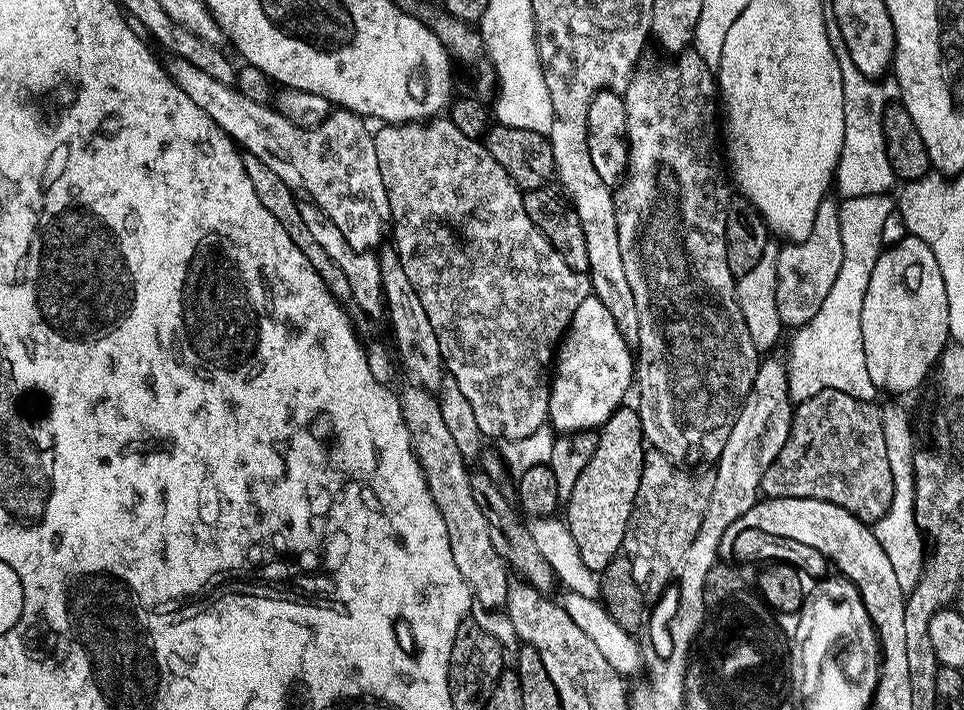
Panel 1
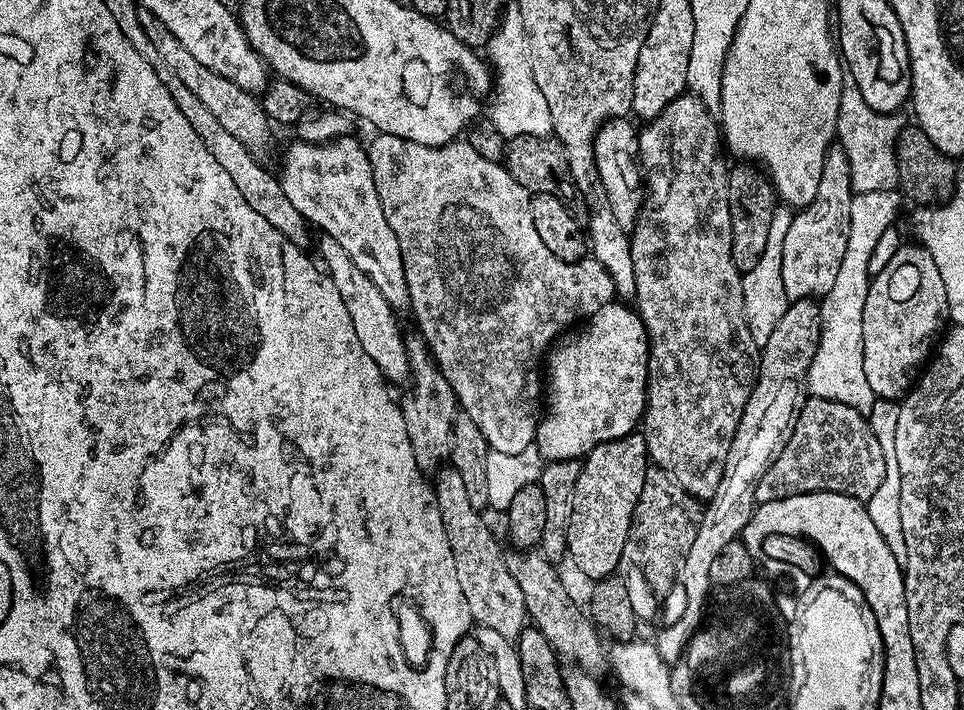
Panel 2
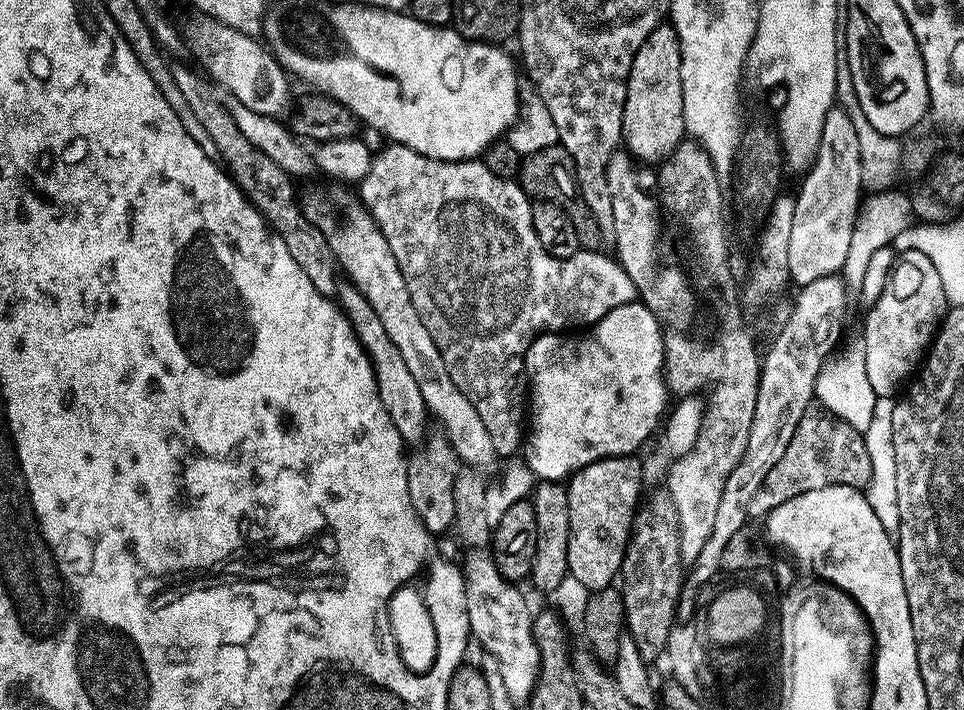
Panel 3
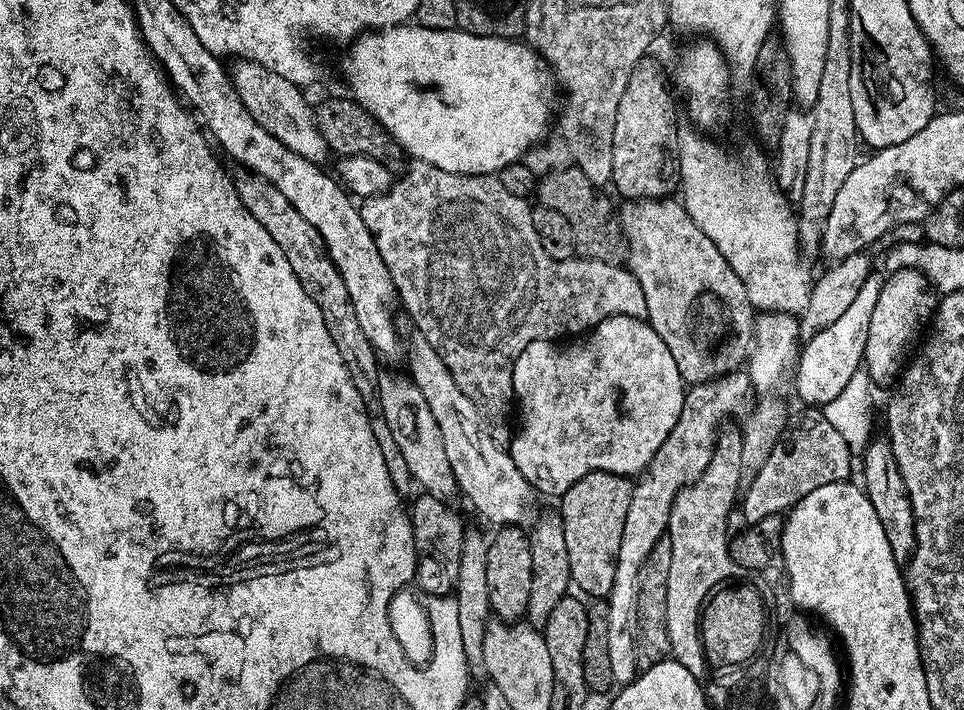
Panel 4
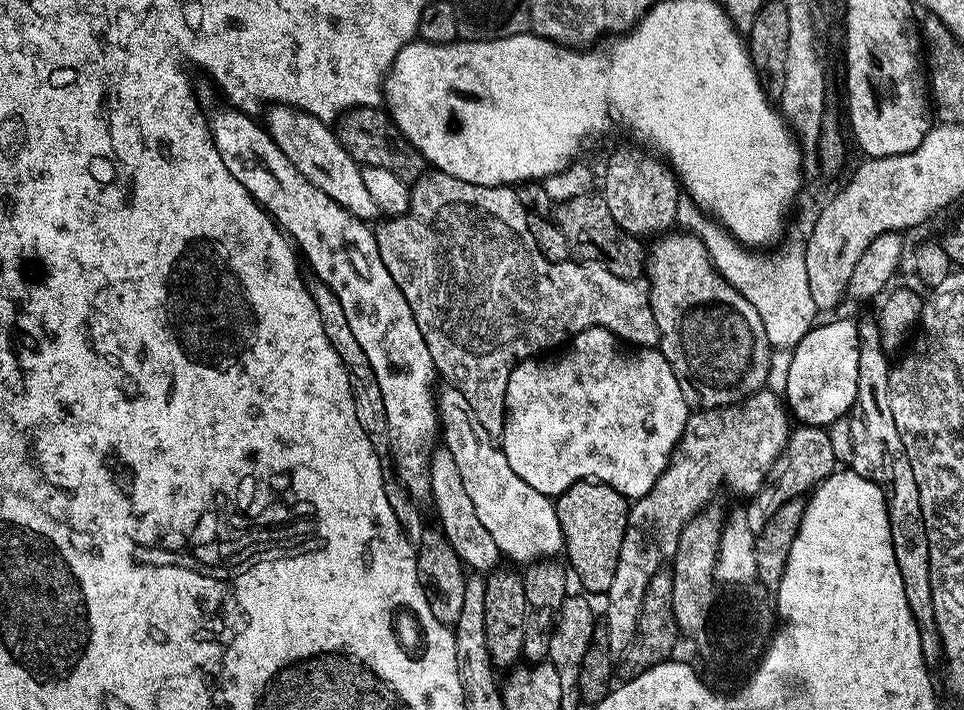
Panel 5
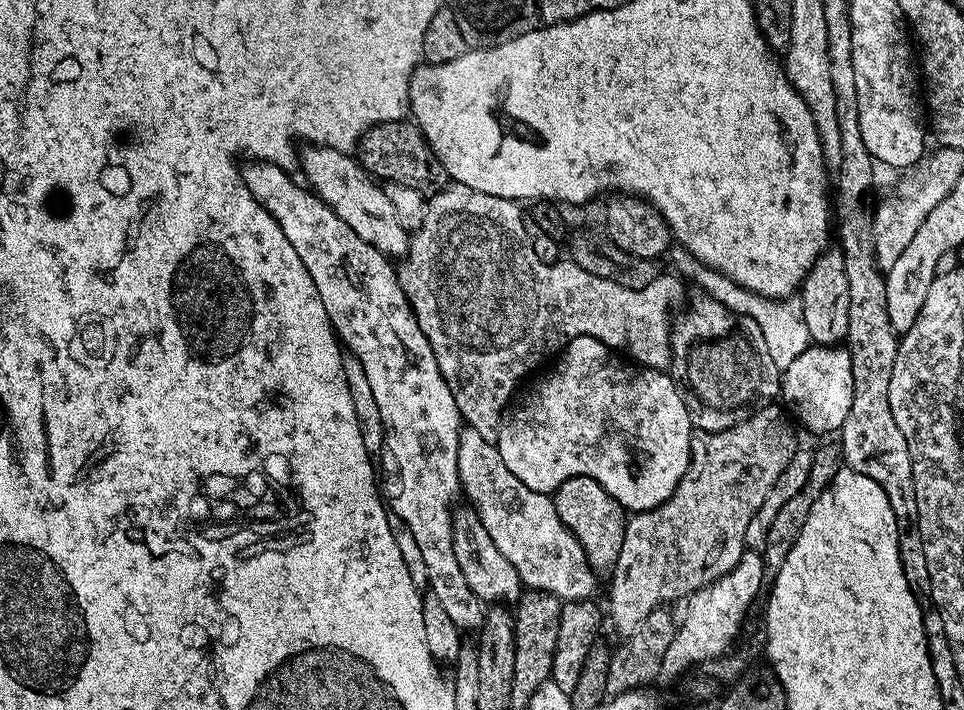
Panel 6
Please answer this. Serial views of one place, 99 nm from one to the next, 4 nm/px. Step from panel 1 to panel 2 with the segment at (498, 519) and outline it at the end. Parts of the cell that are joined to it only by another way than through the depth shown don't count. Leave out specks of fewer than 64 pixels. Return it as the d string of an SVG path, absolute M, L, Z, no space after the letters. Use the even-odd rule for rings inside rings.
M508 550L504 553L504 561L506 570L510 570L514 582L518 582L518 590L522 590L524 595L527 619L538 630L542 630L542 634L546 634L546 642L550 642L557 655L563 661L572 660L568 662L581 668L589 676L603 677L603 672L607 673L610 668L606 646L600 642L601 635L591 616L581 605L579 608L572 601L572 596L560 577L561 569L551 564L539 550Z

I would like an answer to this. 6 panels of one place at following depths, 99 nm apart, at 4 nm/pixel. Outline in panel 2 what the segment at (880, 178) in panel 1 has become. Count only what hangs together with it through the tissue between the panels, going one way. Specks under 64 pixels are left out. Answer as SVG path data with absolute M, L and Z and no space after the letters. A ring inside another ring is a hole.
M841 59L842 98L838 102L838 122L835 139L844 148L850 164L850 182L853 193L870 190L890 190L899 185L898 162L896 161L896 139L900 129L905 127L903 115L874 110L862 98L858 82L854 82L854 73L850 71L850 62Z

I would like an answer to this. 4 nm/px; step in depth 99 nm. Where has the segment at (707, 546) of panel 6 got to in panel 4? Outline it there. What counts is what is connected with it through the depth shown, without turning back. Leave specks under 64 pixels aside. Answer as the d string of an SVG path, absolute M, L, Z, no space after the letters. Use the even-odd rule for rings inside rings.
M744 370L731 372L729 376L719 376L717 380L711 380L705 384L691 385L684 393L682 410L678 422L674 422L674 430L670 430L666 442L662 442L662 446L658 448L658 454L654 454L652 463L644 469L642 475L635 481L630 498L630 510L626 510L626 526L622 530L622 546L618 546L614 586L606 598L610 606L610 674L617 685L629 684L638 675L636 666L636 599L638 598L640 568L657 544L665 539L674 498L678 498L680 491L695 482L706 470L706 466L710 466L710 460L716 450L718 433L725 423L723 420L727 416L734 415L747 402L748 396L751 397L752 395L751 378Z

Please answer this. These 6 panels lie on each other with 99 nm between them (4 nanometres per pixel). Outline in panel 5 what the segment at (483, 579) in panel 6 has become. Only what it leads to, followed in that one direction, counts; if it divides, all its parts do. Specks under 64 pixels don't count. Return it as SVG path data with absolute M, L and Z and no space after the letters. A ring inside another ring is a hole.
M437 447L432 453L432 461L428 463L428 473L432 491L430 504L436 507L436 512L440 515L439 531L444 533L450 546L454 546L465 569L476 574L487 574L493 571L501 563L502 553L498 550L498 546L494 546L494 538L490 538L486 526L482 526L478 513L474 511L474 502L470 502L466 494L466 486L462 486L462 477L458 475L454 454L450 454L450 450L446 447Z

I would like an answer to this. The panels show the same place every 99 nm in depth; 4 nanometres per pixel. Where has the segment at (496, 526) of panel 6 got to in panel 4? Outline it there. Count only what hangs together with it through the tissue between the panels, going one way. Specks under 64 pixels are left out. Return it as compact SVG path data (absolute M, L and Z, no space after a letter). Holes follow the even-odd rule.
M413 331L412 337L406 340L406 356L408 352L407 373L412 377L414 386L422 390L422 398L434 413L438 422L438 430L442 430L442 443L446 446L446 455L450 461L450 470L454 470L454 478L459 495L465 496L492 526L520 526L528 515L531 517L532 496L534 489L522 478L518 466L514 466L511 455L505 449L496 447L490 438L480 411L458 390L458 382L454 382L454 374L446 370L446 362L438 358L434 346L426 342L422 333Z

